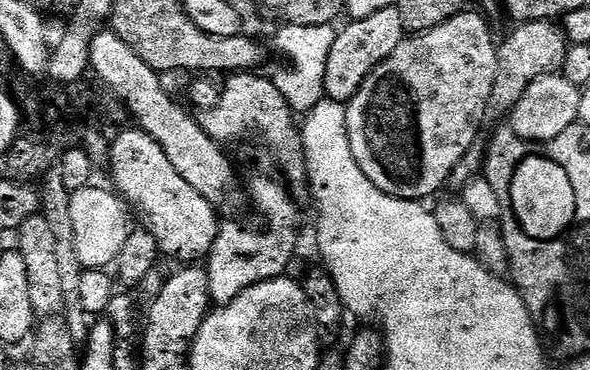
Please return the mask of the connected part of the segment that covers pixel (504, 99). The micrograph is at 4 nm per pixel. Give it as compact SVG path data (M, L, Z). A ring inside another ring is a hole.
M549 20L522 22L506 41L498 44L496 82L492 86L489 111L502 118L509 117L514 107L524 98L530 84L545 76L561 73L568 41L557 23Z

